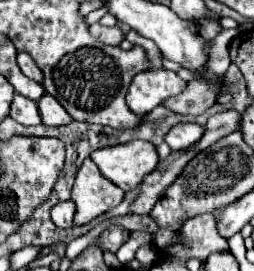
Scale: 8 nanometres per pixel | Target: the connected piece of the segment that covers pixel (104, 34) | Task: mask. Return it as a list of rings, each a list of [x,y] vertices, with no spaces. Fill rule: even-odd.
[[[92,24],[92,26],[90,26],[90,34],[92,34],[94,38],[98,38],[100,42],[108,44],[108,46],[118,46],[118,44],[124,40],[124,34],[120,32],[118,26],[106,28],[106,26],[100,26],[100,24]]]

